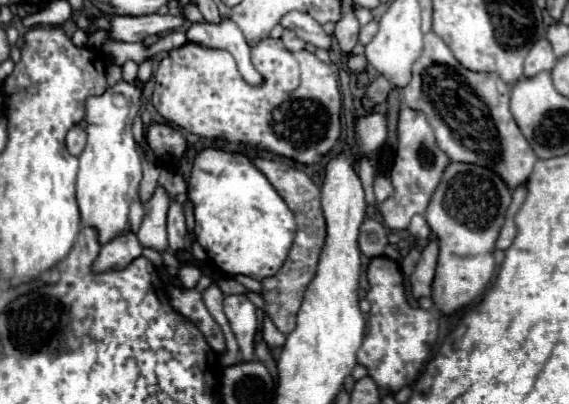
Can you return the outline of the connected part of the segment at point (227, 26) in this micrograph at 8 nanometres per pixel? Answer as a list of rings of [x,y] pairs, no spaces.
[[[221,18],[221,22],[217,24],[209,24],[209,22],[191,24],[191,28],[187,30],[187,40],[207,48],[221,48],[231,52],[243,80],[247,80],[249,84],[263,82],[261,74],[251,64],[251,48],[247,46],[239,26],[231,18]]]

